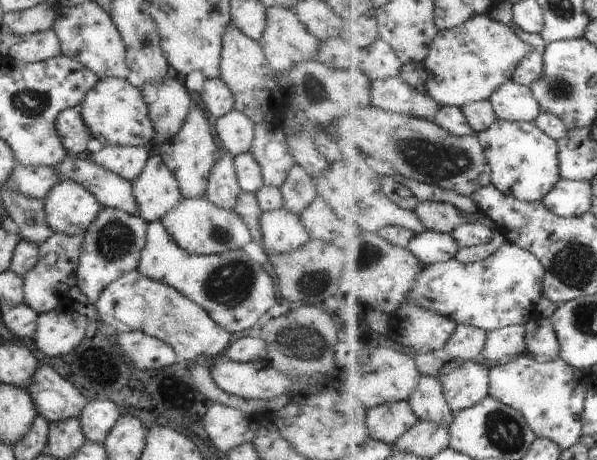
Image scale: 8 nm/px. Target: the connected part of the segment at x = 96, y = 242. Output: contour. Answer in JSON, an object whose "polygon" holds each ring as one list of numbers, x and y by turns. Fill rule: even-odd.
{"polygon":[[114,207,99,210,95,219,86,227,82,249,75,267,76,286,89,299,90,306,113,280,137,269,140,251,145,247,148,223,139,215,131,215]]}

